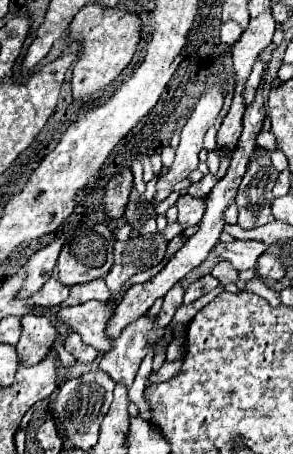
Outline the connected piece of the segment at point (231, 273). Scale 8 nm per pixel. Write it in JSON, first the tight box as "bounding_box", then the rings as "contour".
{"bounding_box":[211,261,237,285],"contour":[[[221,261],[215,265],[215,269],[211,271],[213,277],[219,279],[221,285],[227,285],[227,283],[237,283],[237,271],[233,265],[229,265],[229,261]]]}

